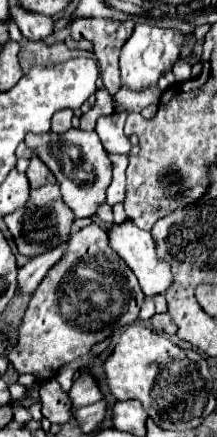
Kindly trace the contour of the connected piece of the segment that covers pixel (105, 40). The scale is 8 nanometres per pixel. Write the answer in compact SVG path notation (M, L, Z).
M76 18L72 22L72 40L88 40L94 46L96 58L100 62L100 78L106 90L114 96L122 88L118 56L124 42L132 36L134 20L114 22L116 30L100 30L100 20L96 18Z

